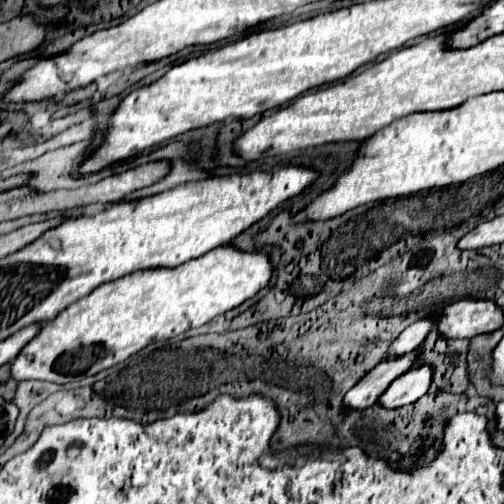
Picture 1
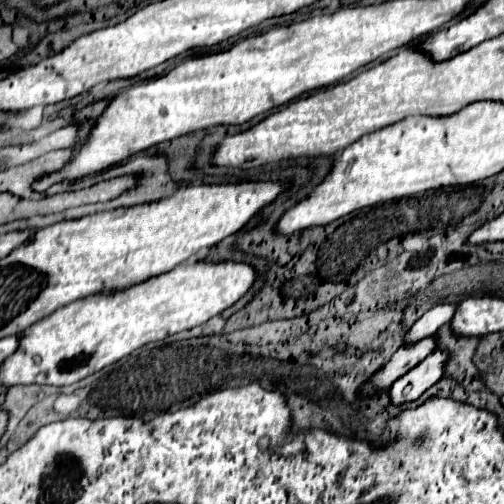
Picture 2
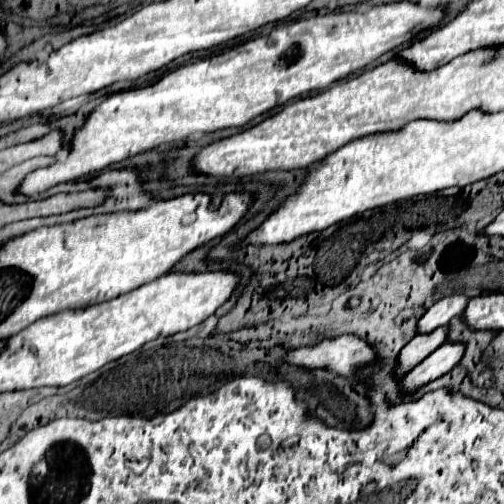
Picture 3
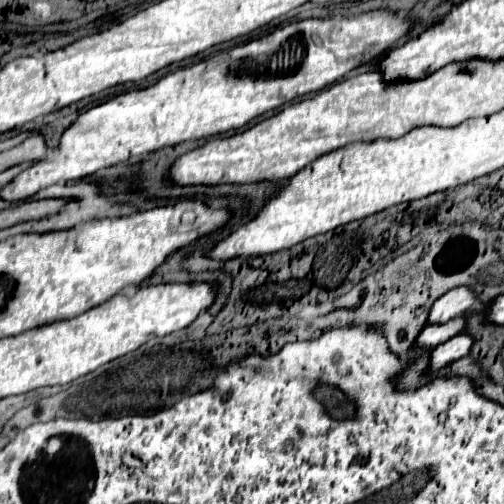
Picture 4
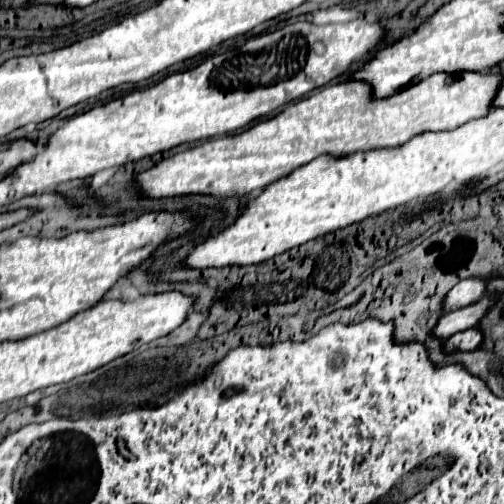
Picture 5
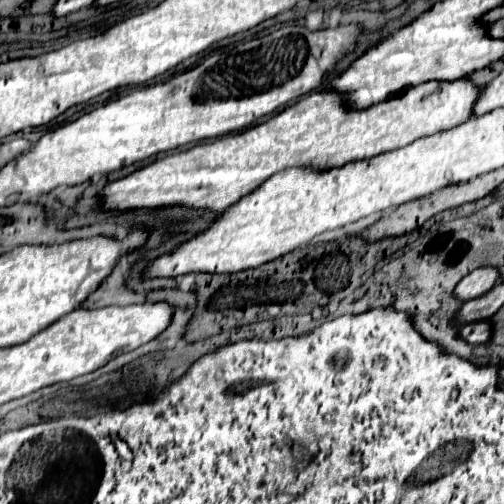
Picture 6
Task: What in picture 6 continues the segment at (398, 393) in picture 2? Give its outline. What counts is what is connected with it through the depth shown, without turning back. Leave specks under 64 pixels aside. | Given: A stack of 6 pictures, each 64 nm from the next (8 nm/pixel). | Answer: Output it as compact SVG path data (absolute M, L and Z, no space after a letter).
M478 320L472 324L462 326L460 338L466 340L468 344L484 344L492 336L492 320Z

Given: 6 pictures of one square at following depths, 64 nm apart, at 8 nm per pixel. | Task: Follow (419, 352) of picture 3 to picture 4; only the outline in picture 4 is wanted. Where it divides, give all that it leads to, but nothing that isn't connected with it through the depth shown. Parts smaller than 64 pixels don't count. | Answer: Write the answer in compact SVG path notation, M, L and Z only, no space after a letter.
M466 314L456 316L454 320L448 320L448 322L444 322L444 324L428 324L428 326L420 332L416 344L418 344L418 348L422 348L422 346L436 348L438 344L446 342L448 338L452 338L452 336L464 332L464 328L466 328Z

